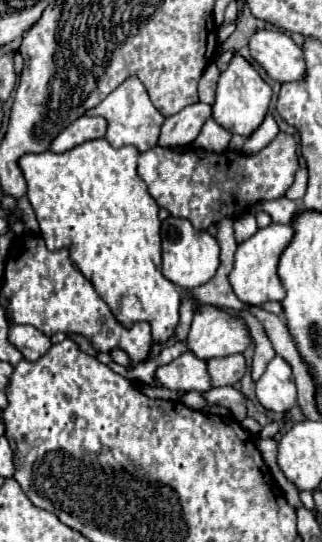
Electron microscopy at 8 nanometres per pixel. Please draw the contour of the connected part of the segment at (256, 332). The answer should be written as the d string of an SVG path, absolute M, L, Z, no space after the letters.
M241 310L241 318L245 318L245 322L251 328L251 334L255 338L255 356L253 356L253 380L259 380L261 374L265 372L265 366L269 364L269 360L275 356L275 350L269 342L269 338L263 332L263 324L255 318L255 314L251 314L249 310Z

